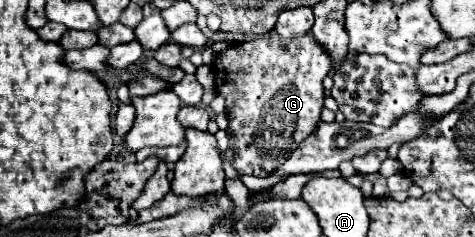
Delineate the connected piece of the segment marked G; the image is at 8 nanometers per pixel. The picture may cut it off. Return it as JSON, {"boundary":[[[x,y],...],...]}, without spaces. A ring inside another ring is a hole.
{"boundary":[[[274,31],[216,53],[214,91],[226,101],[226,133],[234,135],[236,151],[232,167],[240,175],[268,177],[316,129],[324,107],[322,79],[332,67],[332,59],[310,33],[284,41]]]}

